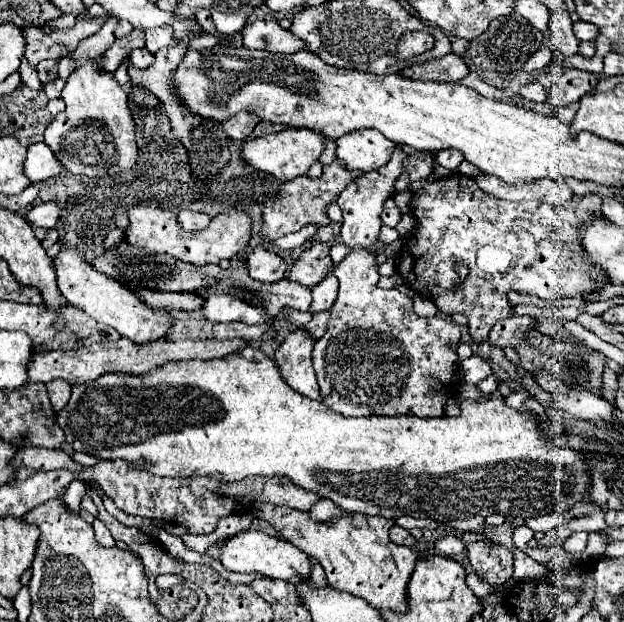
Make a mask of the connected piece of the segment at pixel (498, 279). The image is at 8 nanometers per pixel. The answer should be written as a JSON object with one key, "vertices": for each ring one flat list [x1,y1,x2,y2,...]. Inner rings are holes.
{"vertices":[[452,174,440,180,434,180,430,184,424,184,418,192,414,192,414,216,418,218,416,234,408,238,404,244,404,250,398,260,398,274,404,276,406,284,416,290,418,294,430,298,442,314,452,316,454,312,460,312,468,318,468,332,474,342,482,342,488,338,488,332,498,320,504,320,510,316,510,302,508,292,520,292,520,294,538,294,538,298,556,302,560,298,572,298,572,296,584,296,600,286,606,284,602,278,602,272,594,266,590,266,582,254,580,242,578,242,578,228,580,222,586,222,590,214,600,214,600,198,596,194,586,196,572,196,566,204,554,206,554,204,540,204,540,202,508,202,498,200,490,194,486,194,482,188,478,188,476,178],[456,264,468,266,468,276,464,280,464,288,458,292,452,292,450,288,458,284]]}

